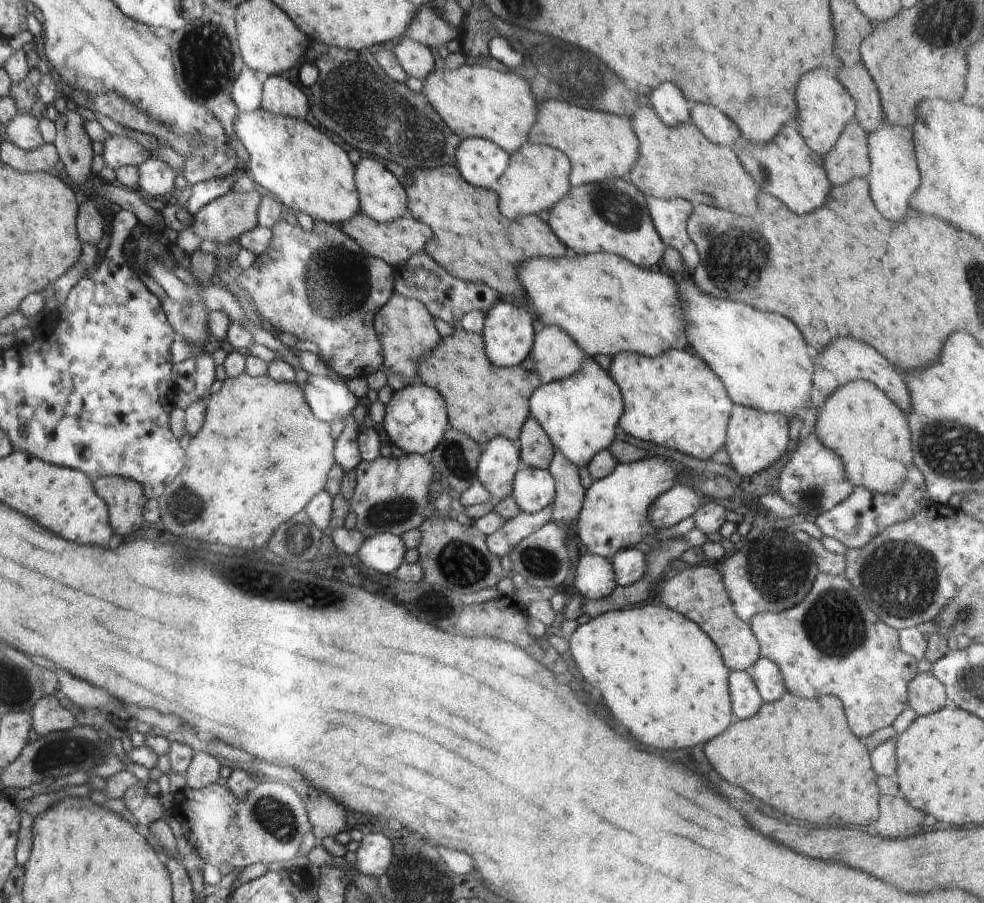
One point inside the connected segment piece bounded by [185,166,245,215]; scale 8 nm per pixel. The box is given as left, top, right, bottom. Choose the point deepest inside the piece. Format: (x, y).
(203, 192)

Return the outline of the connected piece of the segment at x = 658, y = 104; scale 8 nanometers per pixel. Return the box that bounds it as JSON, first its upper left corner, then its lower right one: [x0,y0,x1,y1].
[648,82,691,127]

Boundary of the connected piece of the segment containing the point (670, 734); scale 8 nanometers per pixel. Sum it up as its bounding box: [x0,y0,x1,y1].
[568,602,735,750]

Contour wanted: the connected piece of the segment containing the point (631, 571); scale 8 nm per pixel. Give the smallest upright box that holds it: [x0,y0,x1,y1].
[612,547,646,586]

